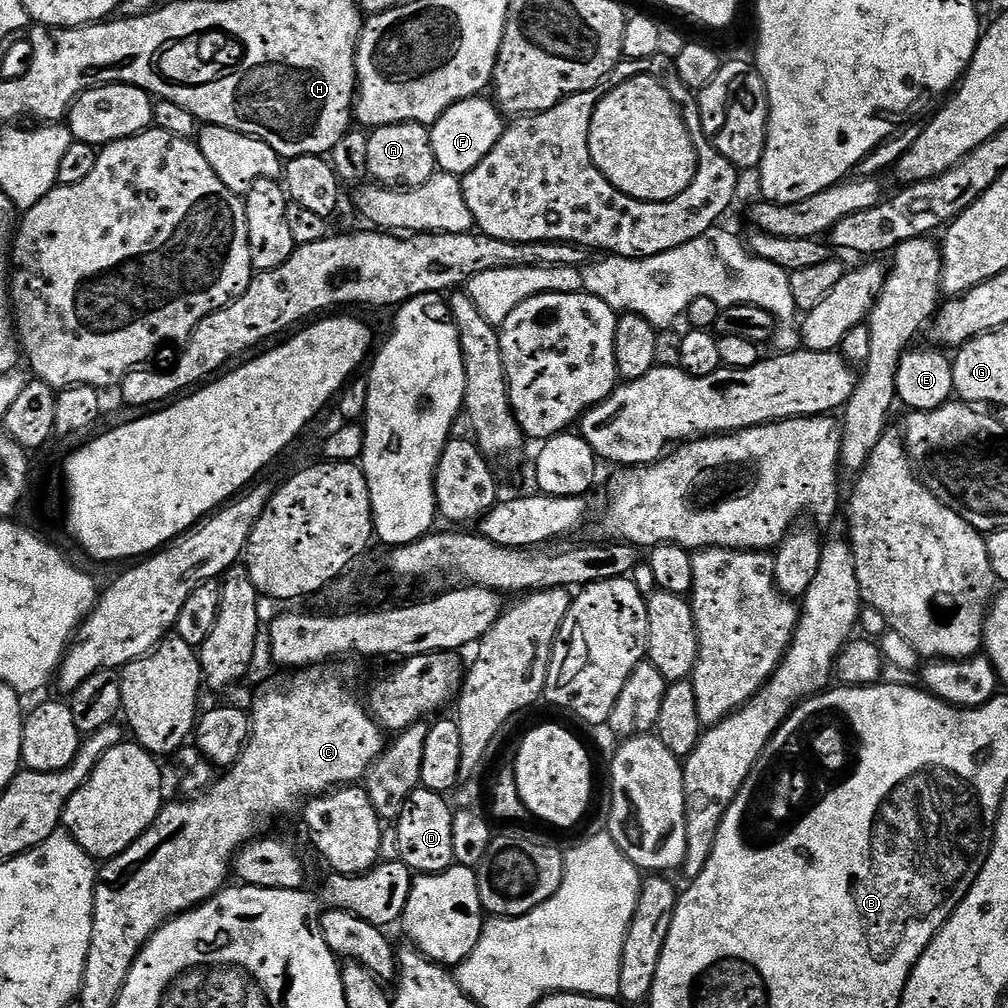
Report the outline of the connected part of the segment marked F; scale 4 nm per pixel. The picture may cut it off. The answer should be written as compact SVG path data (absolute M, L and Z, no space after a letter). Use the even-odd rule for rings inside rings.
M483 95L472 96L468 100L450 106L430 126L433 154L439 171L445 174L453 172L456 178L463 178L467 172L474 170L490 150L500 141L500 135L506 127L505 117L491 99Z

